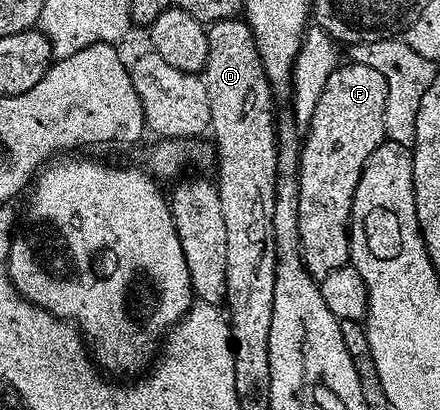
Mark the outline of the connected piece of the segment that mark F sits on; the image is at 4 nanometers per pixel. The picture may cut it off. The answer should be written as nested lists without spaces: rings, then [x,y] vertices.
[[[345,61],[326,80],[314,110],[310,113],[308,135],[305,133],[300,148],[298,177],[298,232],[300,252],[304,255],[304,267],[312,277],[321,280],[330,276],[334,268],[342,268],[350,262],[350,219],[352,201],[358,188],[358,180],[364,165],[372,159],[372,153],[385,142],[384,121],[386,120],[386,76],[378,68],[370,68],[361,62]]]

